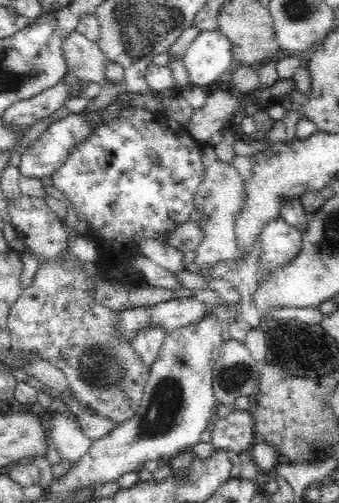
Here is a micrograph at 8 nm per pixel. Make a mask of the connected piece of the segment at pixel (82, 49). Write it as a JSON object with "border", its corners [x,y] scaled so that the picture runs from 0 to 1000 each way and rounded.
{"border":[[[215,62],[186,80],[186,109],[201,141],[230,157],[254,165],[307,165],[319,119],[283,83]]]}

